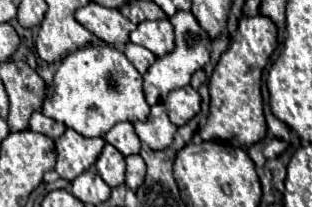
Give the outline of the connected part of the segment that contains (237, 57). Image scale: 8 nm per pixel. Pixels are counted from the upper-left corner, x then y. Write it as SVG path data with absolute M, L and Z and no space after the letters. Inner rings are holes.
M241 16L237 34L231 40L229 48L221 54L213 76L209 80L211 106L207 124L201 130L203 140L223 140L241 148L249 148L251 144L265 138L267 126L263 116L261 102L261 72L267 66L273 50L277 46L277 28L267 16Z

